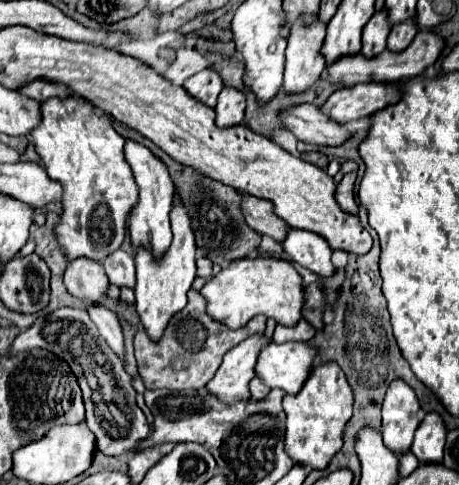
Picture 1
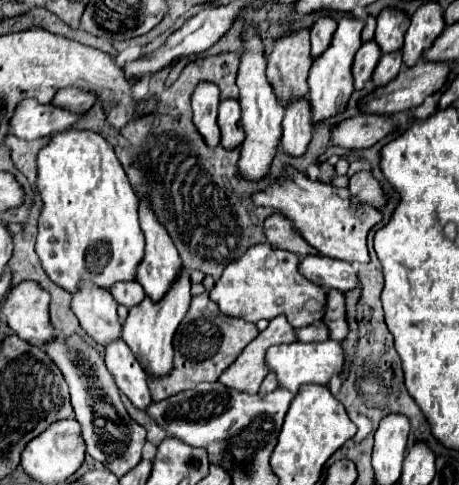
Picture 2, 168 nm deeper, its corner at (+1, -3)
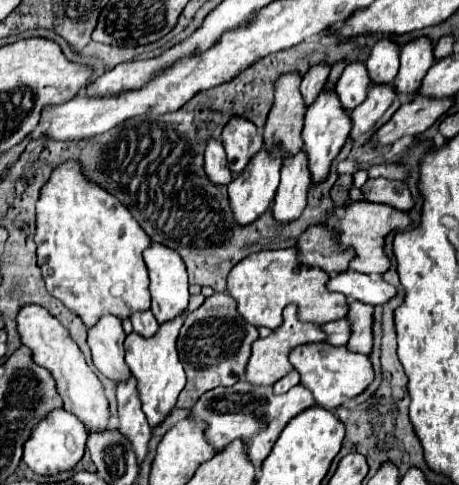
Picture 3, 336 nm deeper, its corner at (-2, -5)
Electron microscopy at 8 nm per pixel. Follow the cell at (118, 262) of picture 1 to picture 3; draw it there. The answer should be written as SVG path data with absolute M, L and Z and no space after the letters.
M147 310L145 314L133 314L131 322L133 322L133 332L137 332L143 338L151 338L159 330L159 324L153 318L153 312L151 310Z

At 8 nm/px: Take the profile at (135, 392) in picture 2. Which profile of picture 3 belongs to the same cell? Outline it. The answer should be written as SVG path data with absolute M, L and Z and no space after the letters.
M133 378L129 382L121 382L117 386L117 402L119 402L119 426L117 430L131 442L133 452L137 456L137 464L147 456L147 444L151 438L149 424L141 414L141 402L137 402L137 394L133 394Z

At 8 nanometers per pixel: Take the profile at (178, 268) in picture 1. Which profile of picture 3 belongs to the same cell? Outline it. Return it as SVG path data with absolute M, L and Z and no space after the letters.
M177 318L177 322L165 322L165 326L159 326L159 332L153 338L141 338L139 334L129 334L125 340L125 362L131 368L133 378L137 380L137 392L141 400L141 410L147 416L147 422L151 428L159 426L175 408L177 396L185 386L185 370L179 362L175 340L183 326L185 318Z

